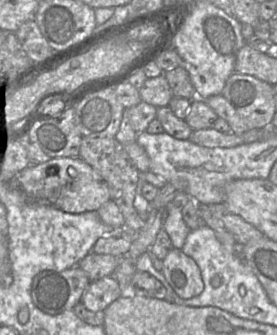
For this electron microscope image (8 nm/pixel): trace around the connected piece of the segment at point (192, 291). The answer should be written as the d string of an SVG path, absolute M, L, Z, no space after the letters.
M173 248L162 261L163 275L180 298L190 299L202 293L201 272L191 257Z

